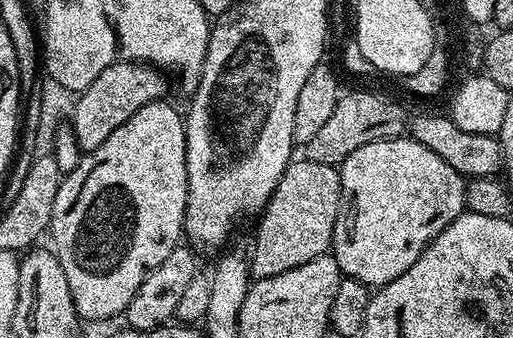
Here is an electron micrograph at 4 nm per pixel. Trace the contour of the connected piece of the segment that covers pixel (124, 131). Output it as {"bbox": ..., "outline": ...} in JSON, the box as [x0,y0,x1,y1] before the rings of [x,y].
{"bbox":[48,99,187,321],"outline":[[[162,99],[160,101],[152,101],[147,103],[147,107],[139,107],[139,111],[135,111],[135,115],[131,115],[131,119],[127,119],[127,123],[123,123],[115,131],[111,131],[111,135],[107,135],[107,140],[104,143],[99,143],[99,147],[95,147],[95,151],[84,154],[80,158],[78,166],[75,167],[70,173],[64,174],[61,178],[61,186],[59,191],[55,195],[55,203],[51,207],[51,219],[49,220],[48,232],[53,233],[53,242],[51,242],[51,248],[54,253],[57,254],[59,263],[63,263],[63,272],[67,275],[67,287],[71,287],[71,295],[73,296],[73,302],[77,308],[78,318],[84,319],[85,317],[89,321],[105,321],[108,317],[120,318],[126,307],[131,303],[131,299],[135,299],[135,291],[139,291],[139,287],[143,283],[143,279],[147,279],[147,275],[151,271],[155,271],[155,267],[159,267],[159,263],[163,263],[163,259],[167,259],[167,255],[171,255],[171,251],[182,244],[183,230],[185,228],[185,208],[187,207],[187,147],[185,146],[185,118],[173,105],[168,105],[168,100]]]}

